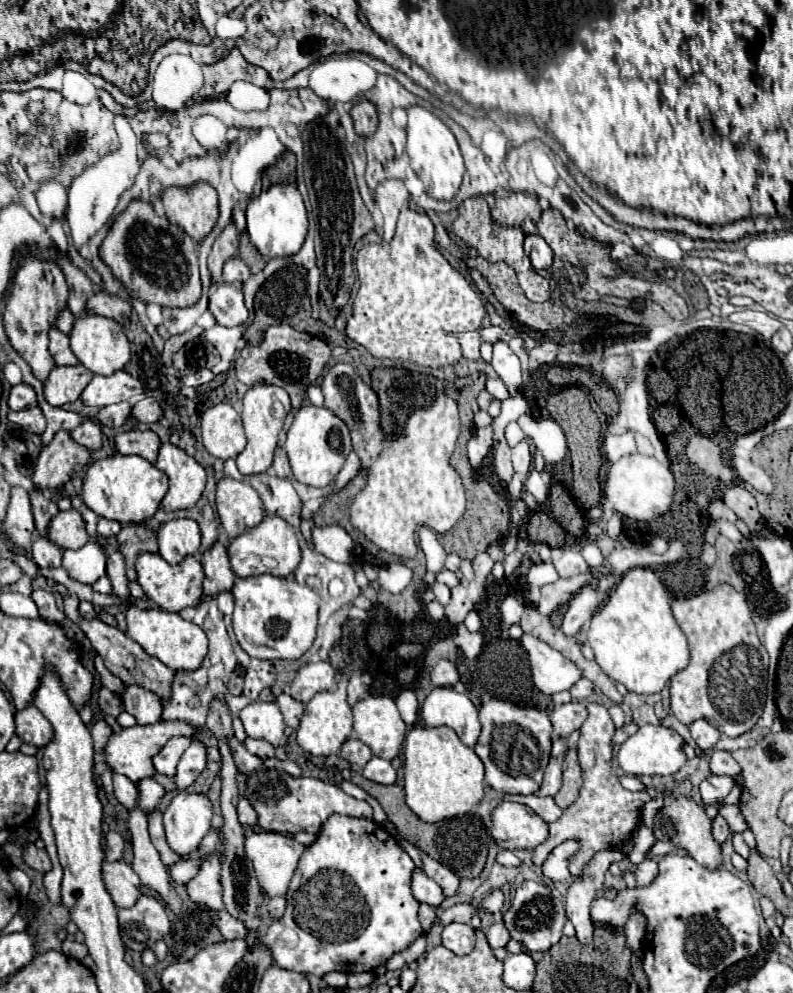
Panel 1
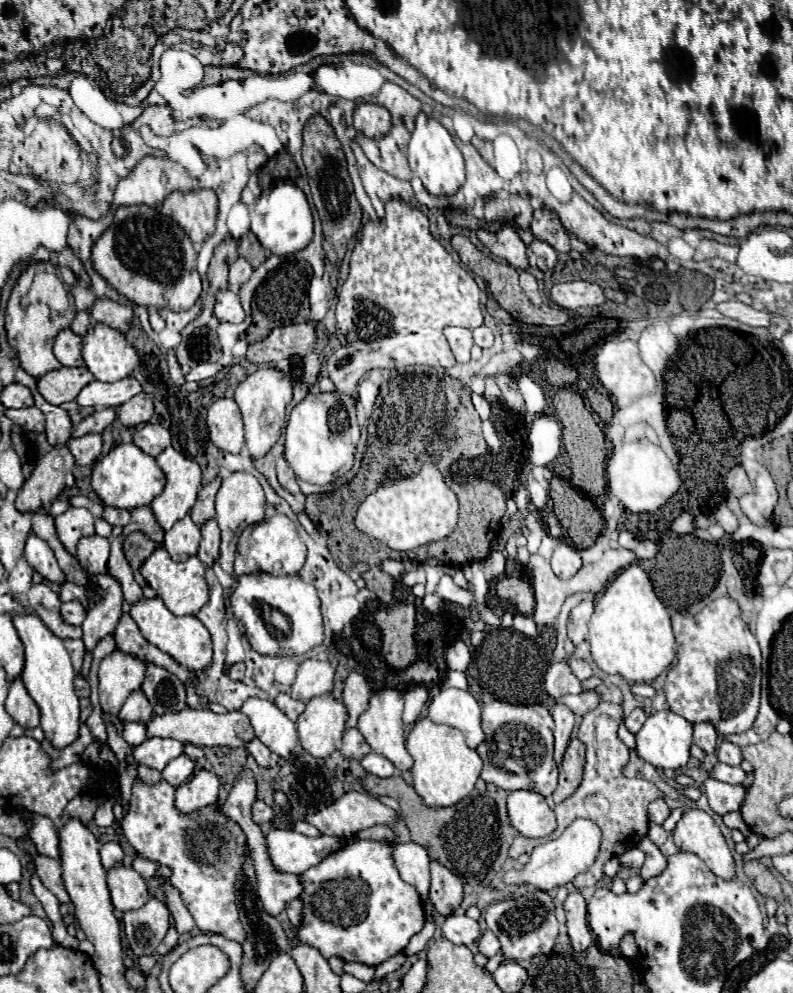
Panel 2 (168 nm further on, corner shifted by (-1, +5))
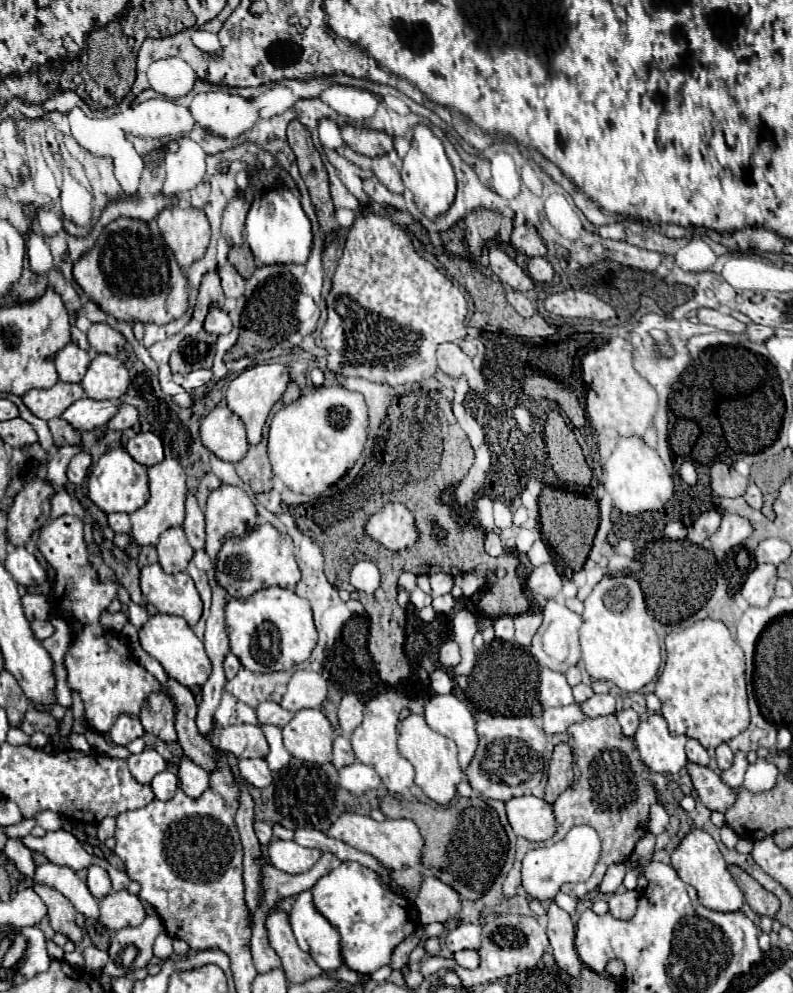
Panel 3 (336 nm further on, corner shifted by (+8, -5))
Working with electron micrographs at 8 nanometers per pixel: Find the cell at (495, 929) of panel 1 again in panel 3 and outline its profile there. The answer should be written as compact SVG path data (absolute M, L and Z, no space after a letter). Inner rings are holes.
M459 951L453 957L465 969L475 969L479 965L479 953L477 951Z

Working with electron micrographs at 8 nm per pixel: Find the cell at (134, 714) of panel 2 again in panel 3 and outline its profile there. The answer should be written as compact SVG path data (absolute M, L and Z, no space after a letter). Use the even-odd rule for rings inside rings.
M121 715L121 717L115 721L113 729L109 731L111 741L113 741L115 745L123 745L123 747L127 747L133 739L143 737L143 735L145 735L145 731L143 731L143 727L141 727L141 721L139 721L139 719L133 719L133 717L129 717L129 715Z

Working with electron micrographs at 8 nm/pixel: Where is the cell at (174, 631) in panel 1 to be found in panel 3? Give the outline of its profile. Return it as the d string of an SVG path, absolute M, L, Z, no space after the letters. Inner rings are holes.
M157 613L155 617L149 617L149 621L139 629L139 641L141 647L161 663L165 673L179 681L185 687L201 687L209 675L211 675L211 661L205 653L203 641L193 633L193 629L187 625L183 617L177 615L163 615Z

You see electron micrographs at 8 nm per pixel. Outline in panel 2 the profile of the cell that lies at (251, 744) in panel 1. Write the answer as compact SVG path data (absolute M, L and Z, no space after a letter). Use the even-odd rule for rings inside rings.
M252 739L248 745L246 745L246 749L250 751L250 755L256 759L256 763L258 765L262 765L262 767L274 767L276 763L278 763L278 759L280 757L276 757L276 753L272 753L260 739Z

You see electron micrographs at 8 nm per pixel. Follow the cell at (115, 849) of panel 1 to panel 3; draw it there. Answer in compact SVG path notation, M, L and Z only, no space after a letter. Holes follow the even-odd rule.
M91 865L89 871L87 871L87 887L89 887L89 891L95 899L107 897L111 893L109 873L99 865Z

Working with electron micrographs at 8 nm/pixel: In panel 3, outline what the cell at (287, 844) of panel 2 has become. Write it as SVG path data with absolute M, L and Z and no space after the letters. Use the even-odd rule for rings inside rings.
M273 841L269 845L269 859L271 863L289 875L299 875L309 871L317 859L321 857L319 849L307 849L297 845L295 841Z

